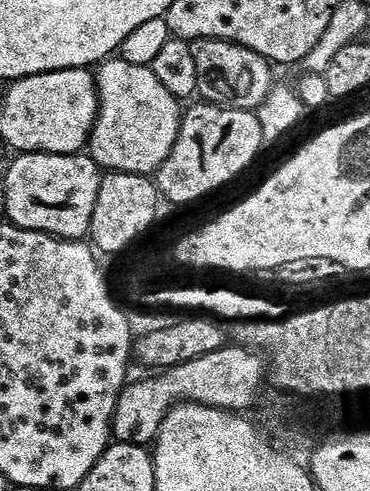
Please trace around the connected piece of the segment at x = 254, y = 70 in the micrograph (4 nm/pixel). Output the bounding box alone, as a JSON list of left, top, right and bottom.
[193,40,276,111]

